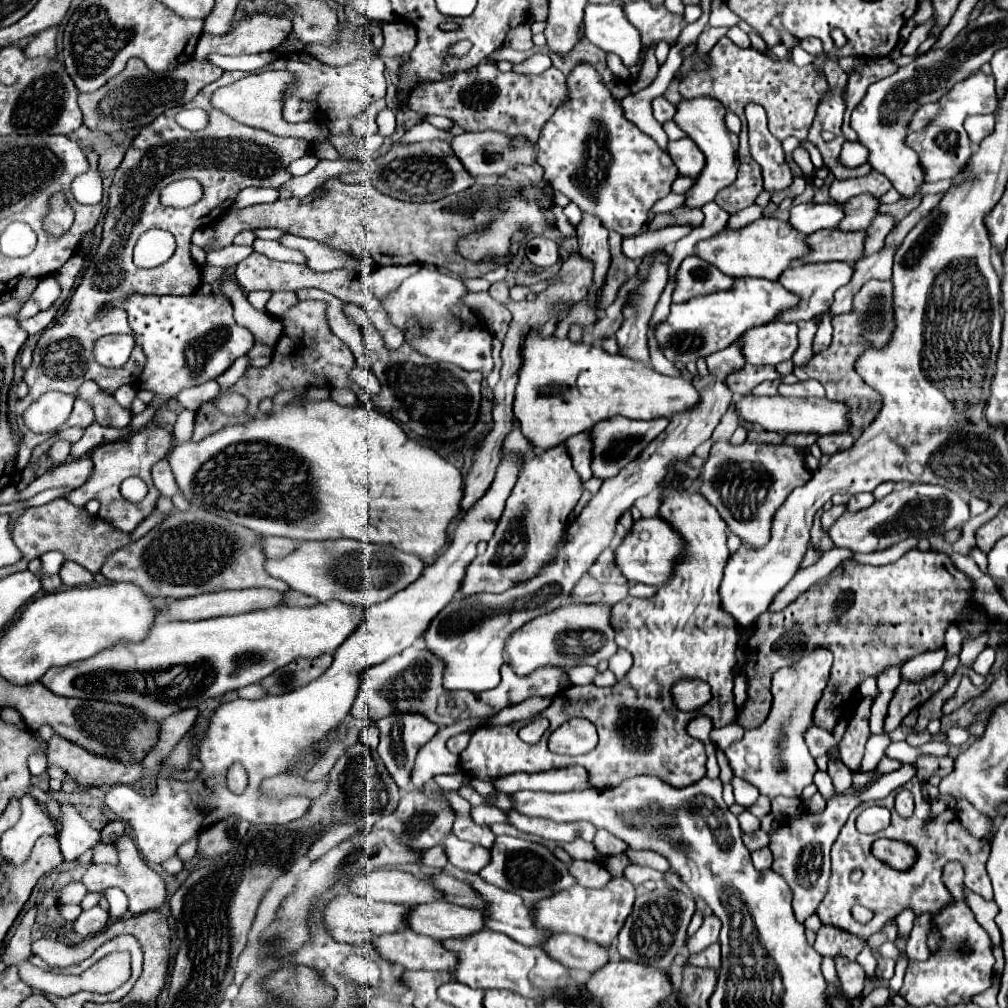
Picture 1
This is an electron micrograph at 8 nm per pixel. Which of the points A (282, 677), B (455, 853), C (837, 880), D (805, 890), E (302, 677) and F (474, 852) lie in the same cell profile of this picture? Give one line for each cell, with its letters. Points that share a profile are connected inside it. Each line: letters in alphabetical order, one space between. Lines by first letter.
A E
B F
C
D

